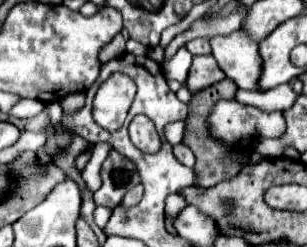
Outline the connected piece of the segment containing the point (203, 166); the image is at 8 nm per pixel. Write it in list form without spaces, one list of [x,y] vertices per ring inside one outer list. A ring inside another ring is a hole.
[[[224,78],[224,80],[220,80],[218,84],[214,84],[214,86],[208,86],[208,88],[202,88],[200,92],[196,92],[194,96],[192,96],[192,100],[190,100],[190,104],[188,104],[188,120],[184,120],[186,122],[186,130],[184,130],[184,138],[182,138],[182,144],[186,144],[192,152],[194,152],[194,156],[198,158],[196,160],[196,170],[198,170],[198,186],[202,186],[202,188],[210,188],[210,186],[216,186],[218,182],[224,182],[224,180],[230,180],[232,176],[236,176],[238,174],[238,164],[236,162],[226,162],[226,158],[228,158],[228,154],[232,154],[234,150],[242,150],[242,148],[250,148],[250,142],[244,142],[244,144],[240,144],[240,146],[236,146],[236,148],[224,148],[224,146],[220,146],[218,142],[212,142],[210,140],[210,136],[208,136],[208,132],[204,130],[204,120],[206,120],[206,116],[208,116],[208,112],[210,112],[210,106],[218,100],[218,98],[234,98],[234,92],[236,92],[236,84],[232,82],[232,80],[228,80],[228,78]]]

